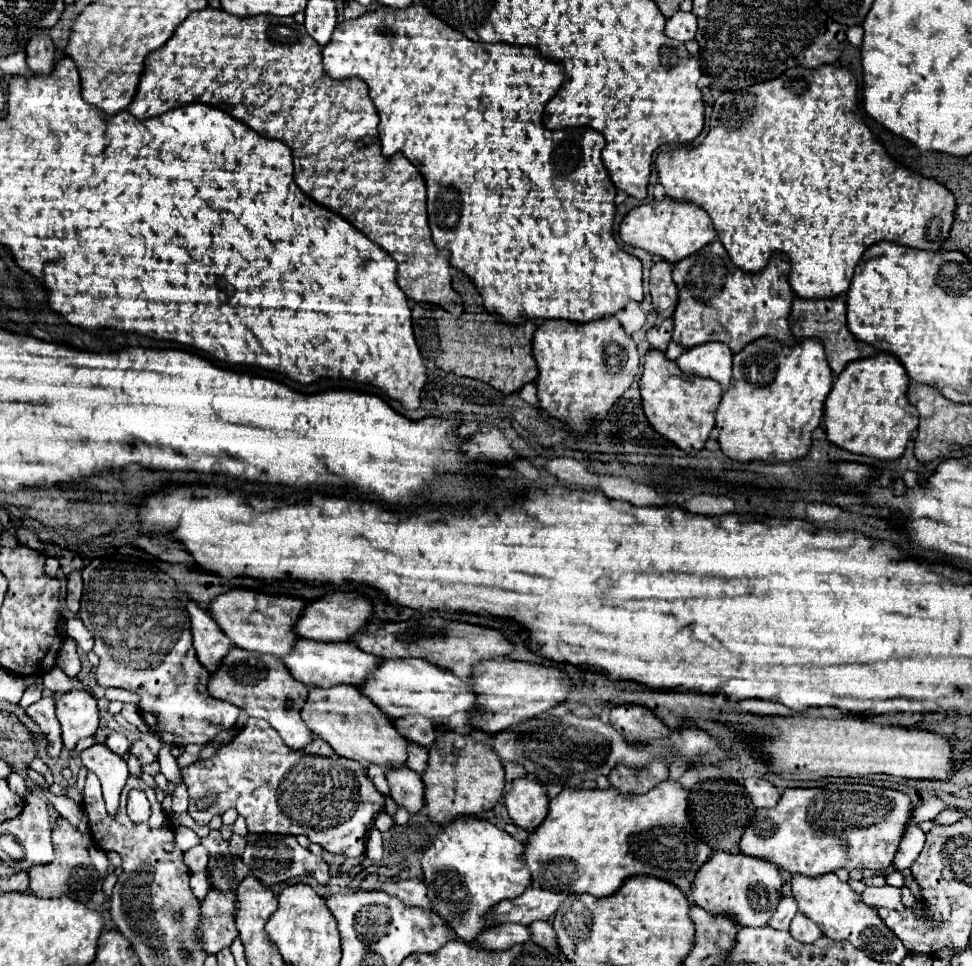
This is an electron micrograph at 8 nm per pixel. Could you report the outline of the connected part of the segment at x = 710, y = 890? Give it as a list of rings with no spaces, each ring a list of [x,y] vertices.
[[[716,851],[698,869],[698,873],[696,873],[694,881],[692,881],[692,887],[688,891],[688,897],[692,899],[692,903],[706,909],[708,913],[732,915],[744,927],[764,927],[770,921],[770,917],[774,915],[774,911],[776,911],[776,905],[780,901],[780,889],[782,889],[782,877],[780,877],[778,867],[772,861],[750,857],[750,855],[744,855],[744,853],[734,855],[734,853],[728,853],[728,851]]]

